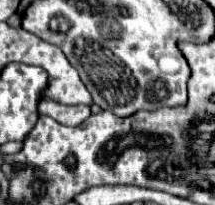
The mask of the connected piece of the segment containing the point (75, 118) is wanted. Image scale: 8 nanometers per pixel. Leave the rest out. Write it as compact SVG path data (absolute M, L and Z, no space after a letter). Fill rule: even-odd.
M49 101L51 107L41 105L39 115L49 115L63 125L79 125L89 117L89 107L55 107L55 101Z

